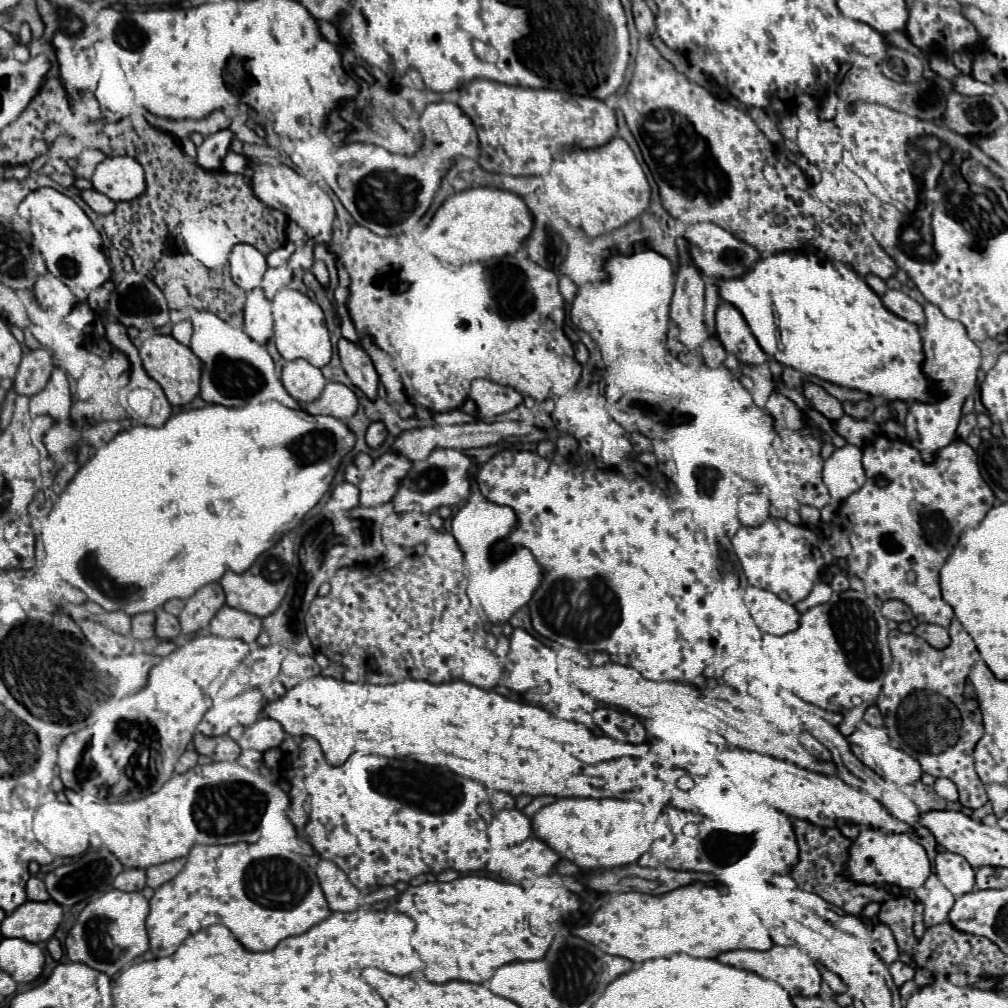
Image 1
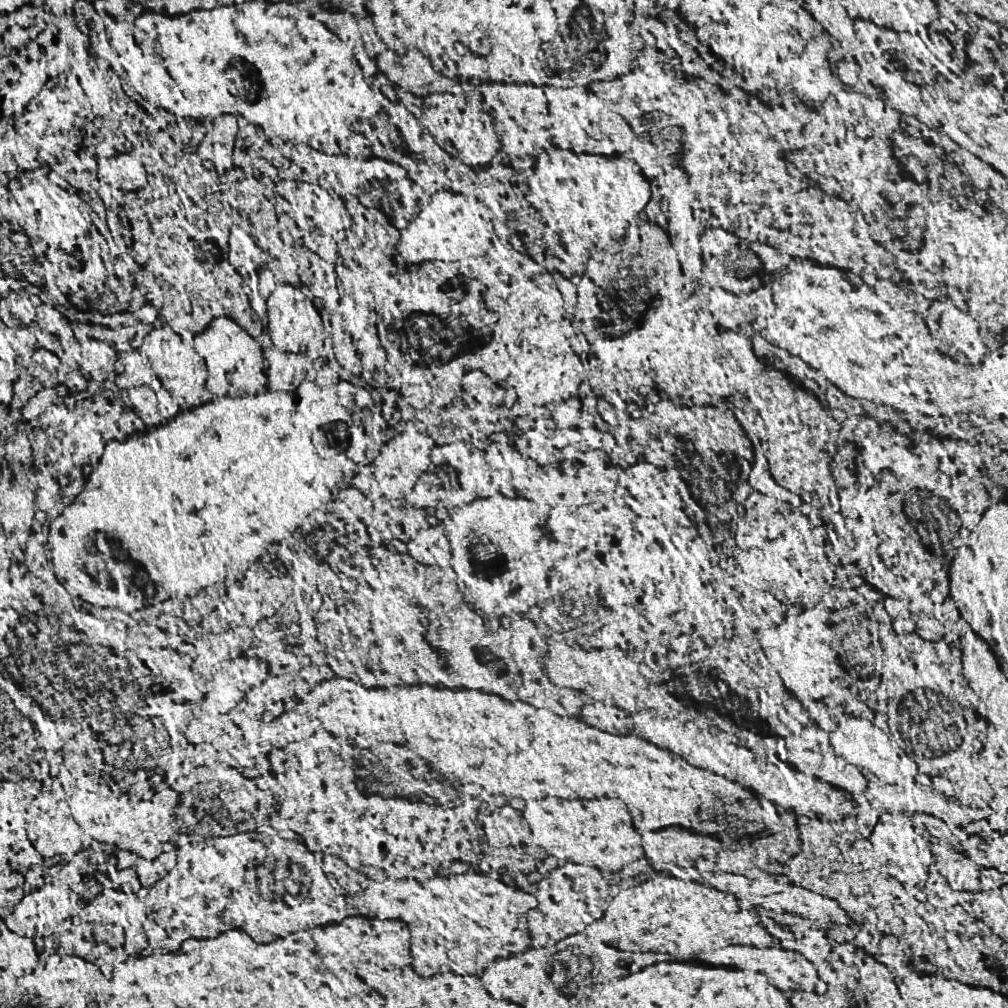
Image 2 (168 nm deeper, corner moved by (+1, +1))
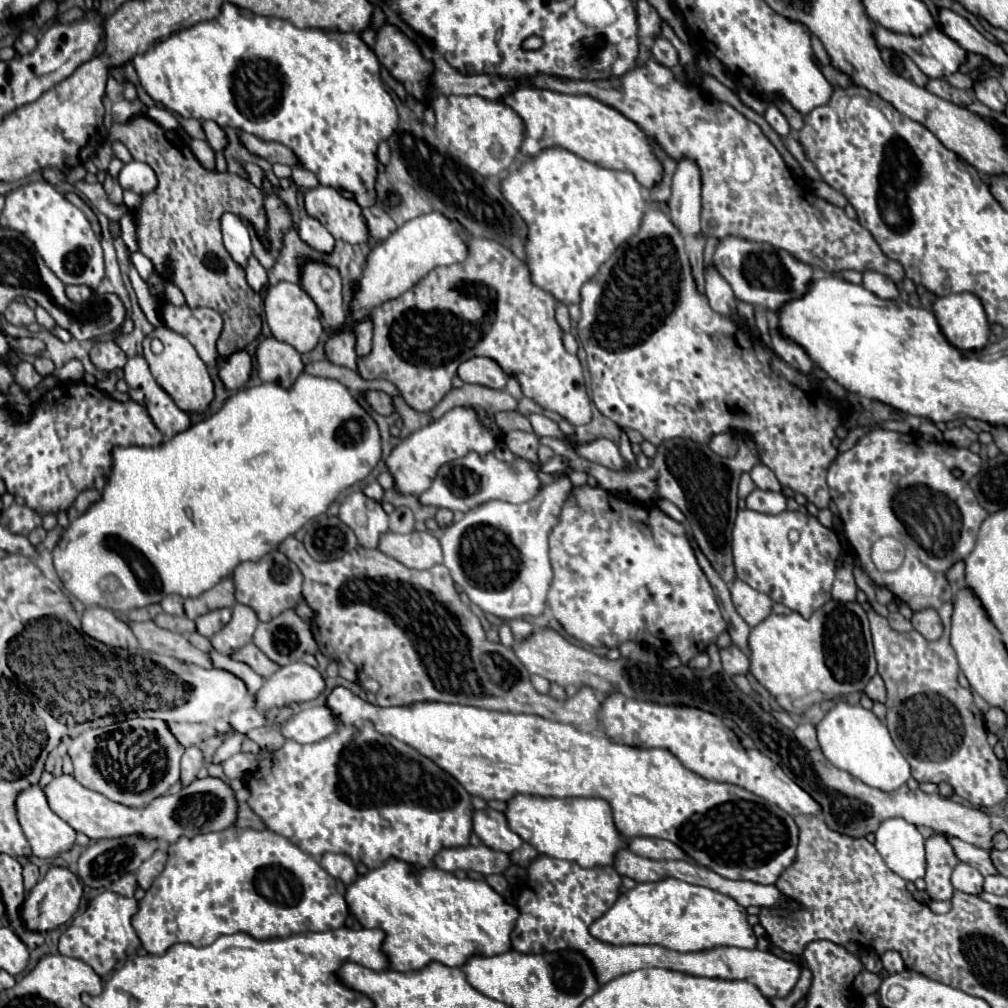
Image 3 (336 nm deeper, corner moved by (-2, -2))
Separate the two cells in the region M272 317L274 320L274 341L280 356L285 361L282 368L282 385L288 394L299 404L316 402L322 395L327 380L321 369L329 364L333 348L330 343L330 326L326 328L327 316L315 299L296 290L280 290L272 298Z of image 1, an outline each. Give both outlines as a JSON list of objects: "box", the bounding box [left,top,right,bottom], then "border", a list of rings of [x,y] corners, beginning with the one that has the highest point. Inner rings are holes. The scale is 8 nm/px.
[{"box":[272,288,333,369],"border":[[[286,288],[280,290],[272,298],[272,317],[274,320],[274,341],[280,356],[284,361],[294,361],[303,358],[318,369],[329,364],[333,348],[330,343],[330,326],[326,328],[327,316],[315,299],[306,294],[300,294],[296,290]]]},{"box":[280,358,327,404],"border":[[[303,358],[285,361],[280,375],[282,385],[299,404],[316,402],[327,384],[321,369],[312,366]]]}]

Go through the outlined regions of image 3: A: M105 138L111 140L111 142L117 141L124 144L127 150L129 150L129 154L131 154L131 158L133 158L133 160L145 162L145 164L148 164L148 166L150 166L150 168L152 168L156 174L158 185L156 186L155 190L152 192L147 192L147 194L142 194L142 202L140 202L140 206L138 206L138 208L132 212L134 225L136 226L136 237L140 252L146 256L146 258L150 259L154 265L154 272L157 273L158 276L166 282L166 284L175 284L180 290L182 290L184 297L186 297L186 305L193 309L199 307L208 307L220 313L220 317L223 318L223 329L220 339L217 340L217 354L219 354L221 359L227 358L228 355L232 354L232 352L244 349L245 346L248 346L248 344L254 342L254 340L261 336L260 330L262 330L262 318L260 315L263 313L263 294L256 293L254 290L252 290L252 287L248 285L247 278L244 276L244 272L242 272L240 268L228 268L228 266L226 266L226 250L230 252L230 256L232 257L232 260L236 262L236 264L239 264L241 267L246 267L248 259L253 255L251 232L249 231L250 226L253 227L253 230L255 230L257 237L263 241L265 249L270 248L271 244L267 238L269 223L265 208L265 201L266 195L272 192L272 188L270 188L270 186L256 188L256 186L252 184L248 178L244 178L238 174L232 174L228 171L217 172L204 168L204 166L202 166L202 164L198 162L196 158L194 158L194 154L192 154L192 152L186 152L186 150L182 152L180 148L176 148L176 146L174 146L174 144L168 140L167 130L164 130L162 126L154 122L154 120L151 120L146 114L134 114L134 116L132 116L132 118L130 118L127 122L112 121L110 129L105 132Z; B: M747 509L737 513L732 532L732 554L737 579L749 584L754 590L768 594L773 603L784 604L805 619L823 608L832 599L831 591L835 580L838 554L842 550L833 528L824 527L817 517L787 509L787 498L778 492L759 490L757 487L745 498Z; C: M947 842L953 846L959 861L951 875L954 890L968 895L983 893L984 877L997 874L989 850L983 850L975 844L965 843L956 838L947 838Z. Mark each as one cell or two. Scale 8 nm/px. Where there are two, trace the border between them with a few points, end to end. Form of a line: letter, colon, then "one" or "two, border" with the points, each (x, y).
A: two, border (249, 226), (234, 213), (225, 212), (220, 217), (220, 230), (222, 243), (226, 249)
B: two, border (747, 509), (771, 514), (778, 513), (783, 509), (785, 510)
C: two, border (959, 862), (969, 863), (983, 877)

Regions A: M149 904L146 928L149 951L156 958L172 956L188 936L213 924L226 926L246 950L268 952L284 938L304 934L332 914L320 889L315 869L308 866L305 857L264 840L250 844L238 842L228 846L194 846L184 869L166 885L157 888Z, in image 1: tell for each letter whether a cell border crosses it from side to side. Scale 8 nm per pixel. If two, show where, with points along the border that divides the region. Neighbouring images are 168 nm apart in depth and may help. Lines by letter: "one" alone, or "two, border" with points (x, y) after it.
A: one

